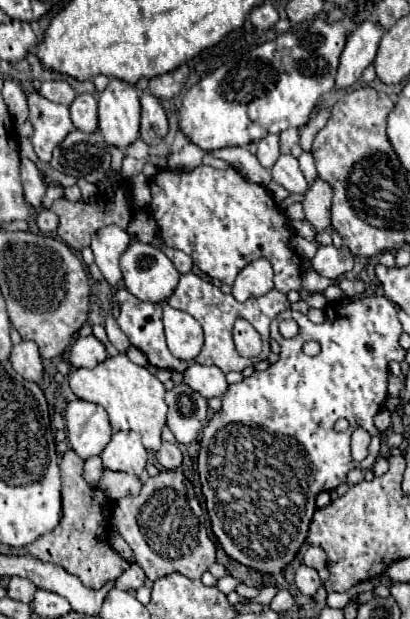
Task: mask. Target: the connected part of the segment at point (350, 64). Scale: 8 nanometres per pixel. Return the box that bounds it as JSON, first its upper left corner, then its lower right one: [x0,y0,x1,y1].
[335,21,385,89]

